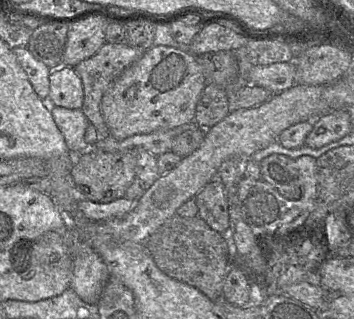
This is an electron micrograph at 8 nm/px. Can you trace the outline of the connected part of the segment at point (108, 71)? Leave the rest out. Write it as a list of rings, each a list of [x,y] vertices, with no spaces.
[[[105,42],[97,53],[73,67],[83,85],[84,100],[81,110],[101,137],[109,136],[109,129],[101,112],[101,101],[105,91],[127,67],[141,58],[145,51],[142,48],[128,46],[124,43]]]

